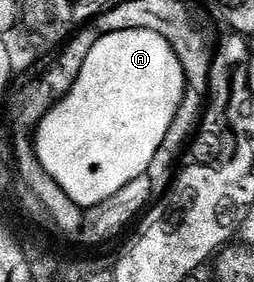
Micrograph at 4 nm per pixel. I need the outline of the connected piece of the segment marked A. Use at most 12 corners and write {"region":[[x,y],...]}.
{"region":[[159,29],[103,34],[60,122],[80,182],[136,178],[184,101]]}

